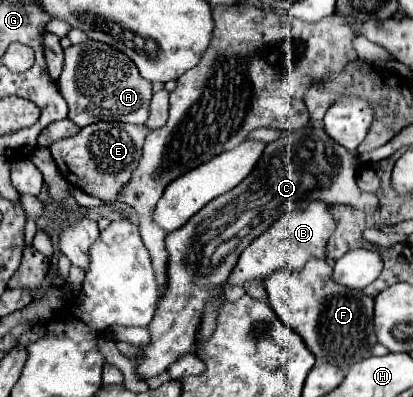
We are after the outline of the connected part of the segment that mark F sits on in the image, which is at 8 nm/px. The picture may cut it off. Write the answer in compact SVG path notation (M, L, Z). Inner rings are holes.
M313 258L313 262L307 262L299 272L283 270L281 274L273 274L273 278L265 280L265 290L269 306L275 310L279 320L303 338L305 346L319 362L329 362L347 370L345 354L347 366L371 356L371 348L377 344L373 330L373 296L337 284L327 262Z

